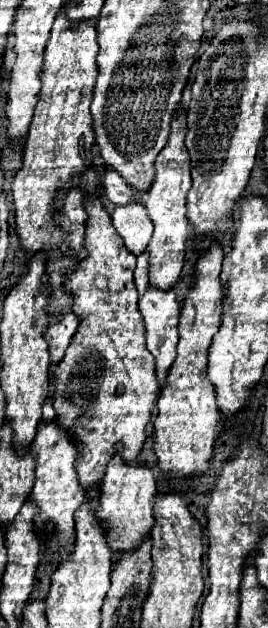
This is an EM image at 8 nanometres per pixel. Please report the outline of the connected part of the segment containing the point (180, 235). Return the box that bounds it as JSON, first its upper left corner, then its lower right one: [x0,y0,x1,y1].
[144,112,190,290]

